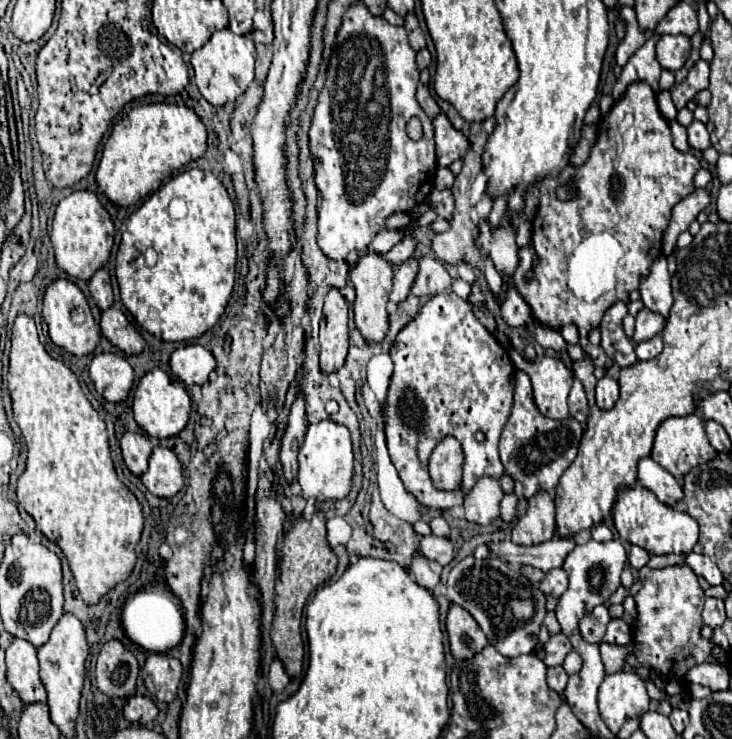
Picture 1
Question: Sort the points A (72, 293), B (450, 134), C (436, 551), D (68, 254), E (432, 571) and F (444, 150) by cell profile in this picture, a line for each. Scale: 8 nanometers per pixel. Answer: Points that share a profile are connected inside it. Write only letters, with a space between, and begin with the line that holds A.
A
B F
C
D
E

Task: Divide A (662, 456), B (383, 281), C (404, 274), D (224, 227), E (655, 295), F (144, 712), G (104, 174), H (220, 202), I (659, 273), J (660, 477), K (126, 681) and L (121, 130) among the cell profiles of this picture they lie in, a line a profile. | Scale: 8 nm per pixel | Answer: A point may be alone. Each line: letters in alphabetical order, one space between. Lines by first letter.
A
B
C
D H
E I
F
G L
J
K

